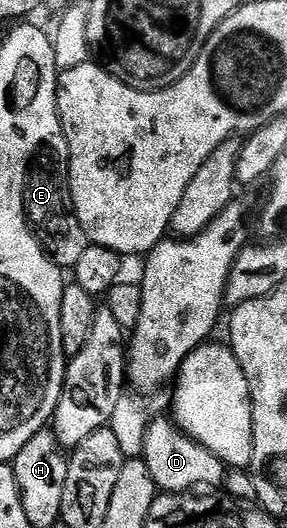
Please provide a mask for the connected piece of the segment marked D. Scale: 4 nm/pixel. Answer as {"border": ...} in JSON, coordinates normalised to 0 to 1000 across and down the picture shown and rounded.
{"border":[[[599,795],[533,797],[509,809],[491,828],[488,864],[526,892],[561,934],[655,936],[683,919],[756,919],[780,913],[791,884],[728,850],[714,850],[666,830],[645,826]]]}

